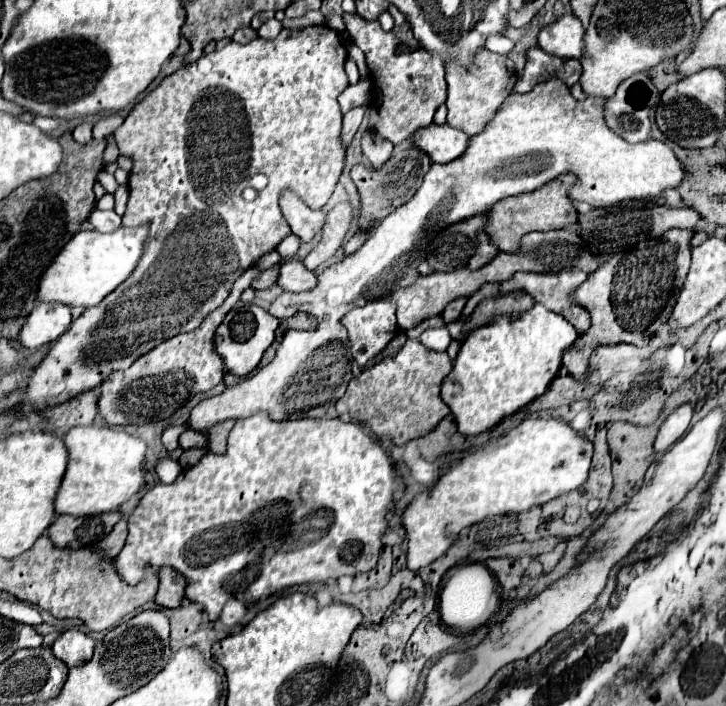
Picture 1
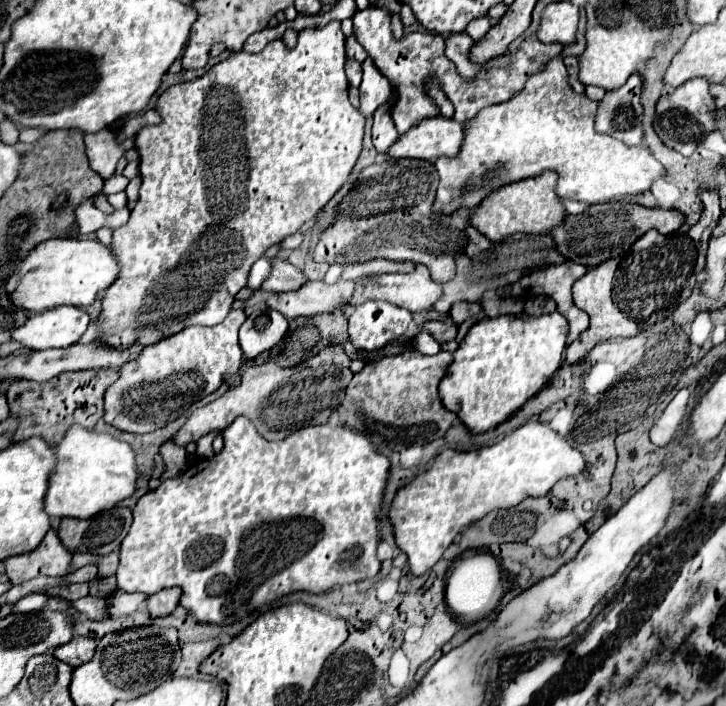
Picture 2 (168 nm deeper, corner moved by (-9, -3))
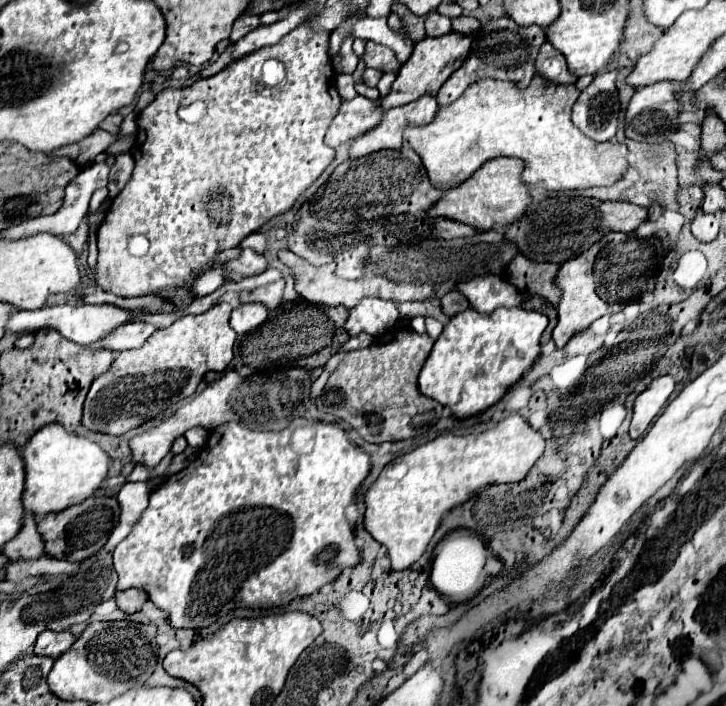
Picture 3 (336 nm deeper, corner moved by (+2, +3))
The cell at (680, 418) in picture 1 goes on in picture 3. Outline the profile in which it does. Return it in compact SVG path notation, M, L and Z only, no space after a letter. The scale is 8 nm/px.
M662 376L656 378L634 402L634 418L630 424L630 436L638 438L642 436L648 426L654 422L654 418L660 414L664 404L668 402L670 394L674 392L674 378L672 376Z

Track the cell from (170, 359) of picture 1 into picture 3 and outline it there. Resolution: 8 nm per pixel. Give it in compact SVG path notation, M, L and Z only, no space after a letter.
M226 292L222 300L226 302L218 302L204 314L190 314L166 328L158 328L140 348L120 352L110 370L92 382L84 402L82 424L104 434L124 434L156 418L178 400L192 396L206 372L226 370L234 358L232 348L236 342L228 318L232 306L240 304L240 294Z

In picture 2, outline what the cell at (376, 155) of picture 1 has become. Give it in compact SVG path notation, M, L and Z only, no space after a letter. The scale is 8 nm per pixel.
M383 104L375 110L373 114L375 122L373 122L373 144L377 148L379 154L387 152L387 148L399 138L393 122L391 122L391 116L389 116L389 106Z

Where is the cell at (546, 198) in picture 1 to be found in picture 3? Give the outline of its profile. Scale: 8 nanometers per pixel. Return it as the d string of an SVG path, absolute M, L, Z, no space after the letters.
M494 158L486 162L480 172L470 176L464 184L454 190L444 192L444 196L428 212L432 218L446 216L474 226L476 230L492 230L498 226L510 226L524 216L528 204L532 202L526 184L522 182L524 162L518 158Z

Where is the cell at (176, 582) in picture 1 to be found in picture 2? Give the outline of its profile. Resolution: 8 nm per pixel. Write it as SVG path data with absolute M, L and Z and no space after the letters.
M167 588L167 590L161 590L157 594L151 594L147 598L147 608L149 608L149 614L155 618L155 616L167 616L175 610L177 602L179 602L179 590L177 588Z

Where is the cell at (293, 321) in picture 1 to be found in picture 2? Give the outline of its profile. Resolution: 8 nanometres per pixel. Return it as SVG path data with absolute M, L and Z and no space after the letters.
M335 310L331 314L317 314L317 316L309 318L307 322L319 326L319 332L323 334L325 346L327 344L345 346L345 342L351 342L349 334L347 334L347 316L341 310Z

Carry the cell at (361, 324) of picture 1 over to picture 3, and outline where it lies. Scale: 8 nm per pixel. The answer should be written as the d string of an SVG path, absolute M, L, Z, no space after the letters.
M364 298L358 306L354 306L346 320L346 332L356 336L360 332L378 336L392 328L398 320L398 306L392 300L382 298Z

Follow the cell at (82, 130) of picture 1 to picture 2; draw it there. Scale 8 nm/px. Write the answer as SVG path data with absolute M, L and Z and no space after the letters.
M105 128L97 134L85 136L85 152L87 158L91 158L91 168L105 180L115 174L115 166L119 156L123 156L127 150L135 148L135 140L127 138L125 142L117 142L117 132L113 128Z

